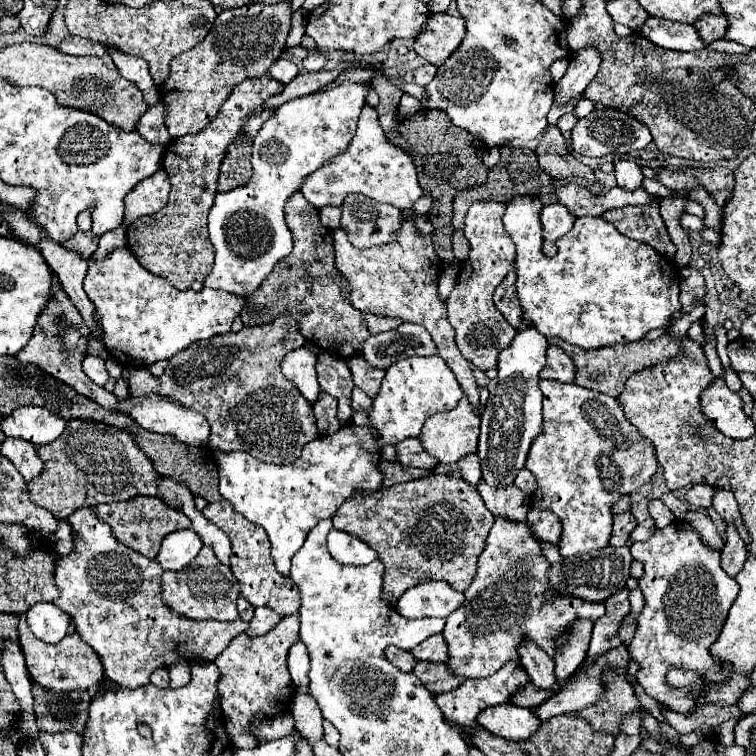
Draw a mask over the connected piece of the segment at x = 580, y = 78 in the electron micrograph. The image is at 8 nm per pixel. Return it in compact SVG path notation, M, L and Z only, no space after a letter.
M592 46L580 48L570 60L564 78L554 86L556 102L568 102L570 98L580 96L596 76L598 68L600 68L600 52Z

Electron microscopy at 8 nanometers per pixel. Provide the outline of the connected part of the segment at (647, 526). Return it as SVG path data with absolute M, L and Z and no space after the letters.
M648 518L648 520L644 520L642 524L638 524L638 528L632 532L632 542L646 541L654 532L656 532L654 518Z

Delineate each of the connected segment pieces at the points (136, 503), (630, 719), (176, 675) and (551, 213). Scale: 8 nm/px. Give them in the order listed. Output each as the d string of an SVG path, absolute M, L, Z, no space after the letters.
M136 496L132 500L116 502L116 504L100 504L96 506L96 512L104 522L112 526L112 532L116 538L120 538L120 542L128 544L130 548L134 548L136 552L148 558L156 558L160 550L160 542L164 540L166 534L182 528L190 528L190 520L186 514L168 508L160 498L150 498L150 496L142 496L142 498Z
M640 708L634 714L626 714L624 720L620 722L620 732L626 736L638 736L642 730L642 720L644 720L644 708Z
M186 662L172 664L172 668L168 666L168 674L170 674L170 688L182 688L184 684L188 684L190 666Z
M550 204L542 208L540 222L542 222L544 240L556 242L560 236L564 236L572 228L574 216L562 204Z

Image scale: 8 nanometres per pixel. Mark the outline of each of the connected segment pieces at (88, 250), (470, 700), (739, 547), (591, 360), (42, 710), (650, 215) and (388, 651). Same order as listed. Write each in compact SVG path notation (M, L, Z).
M76 232L76 236L70 236L68 240L64 240L62 246L74 252L80 252L80 256L88 260L98 248L98 236L94 236L92 232Z
M514 660L506 662L494 676L488 678L480 678L480 680L464 680L458 688L446 692L446 694L438 694L436 696L436 704L440 706L442 714L452 722L452 724L460 724L460 726L472 726L472 720L486 708L486 706L496 706L496 704L508 704L510 698L520 692L522 688L526 688L530 684L530 678L524 670L524 666Z
M728 526L728 540L722 548L722 568L734 578L736 572L742 570L744 566L744 560L746 560L746 548L744 548L744 542L740 540L740 536Z
M660 336L654 342L646 342L646 340L638 340L638 342L630 342L630 344L616 344L616 346L606 346L606 348L598 348L598 350L584 350L580 346L568 344L560 338L552 338L552 344L560 346L574 362L576 366L576 376L574 376L574 384L590 388L590 390L598 390L604 392L608 396L620 396L624 390L624 384L628 380L630 374L642 370L642 368L650 368L656 362L666 362L674 356L680 356L680 344L672 338L672 336Z
M32 682L34 714L40 730L62 732L76 730L82 732L88 720L88 692L56 692L40 688Z
M658 204L612 208L602 216L614 224L620 234L651 245L665 258L673 258L676 247L670 240Z
M394 646L384 648L384 658L390 660L392 664L396 664L396 668L400 672L410 672L416 666L416 658L410 656L410 652L404 652L404 650L394 648Z

